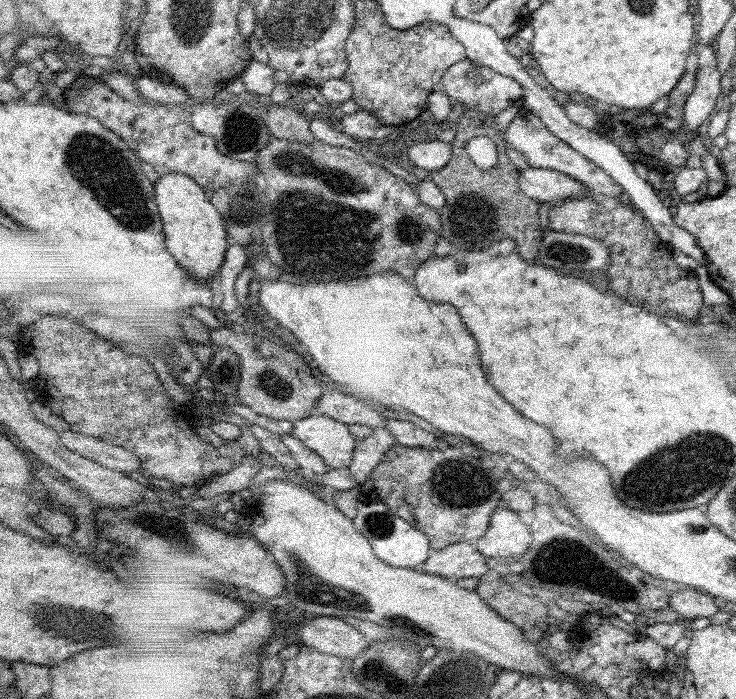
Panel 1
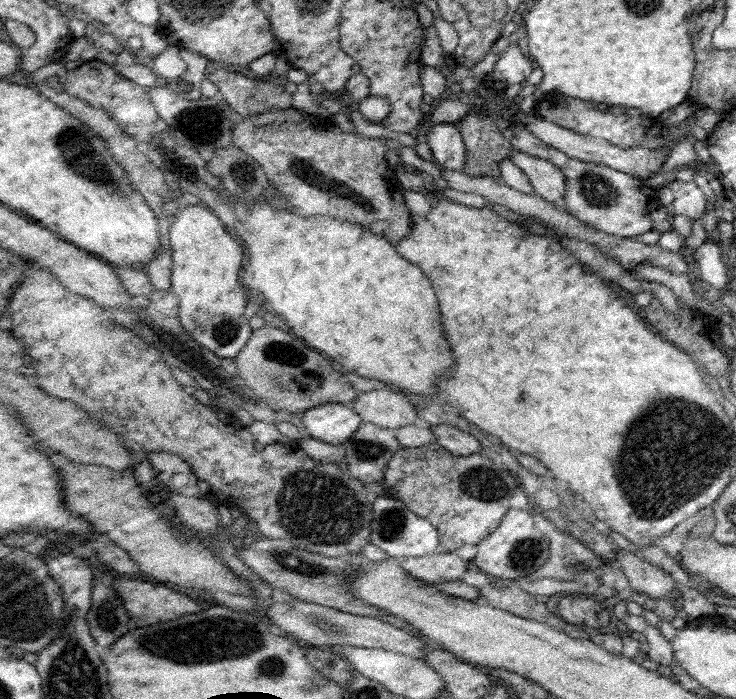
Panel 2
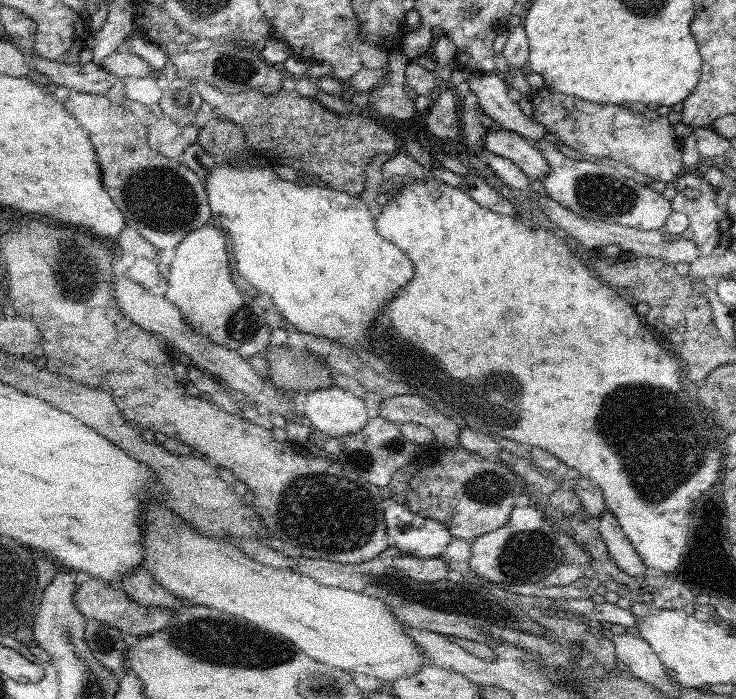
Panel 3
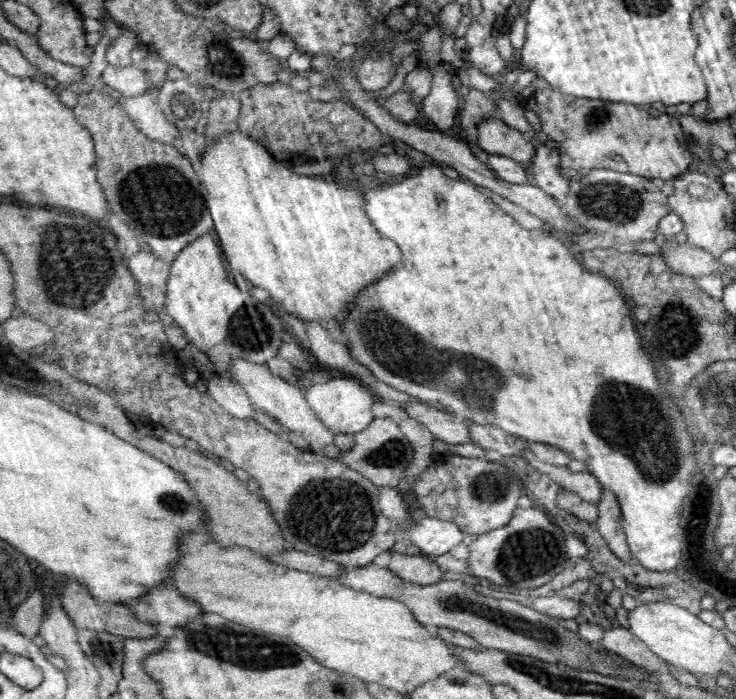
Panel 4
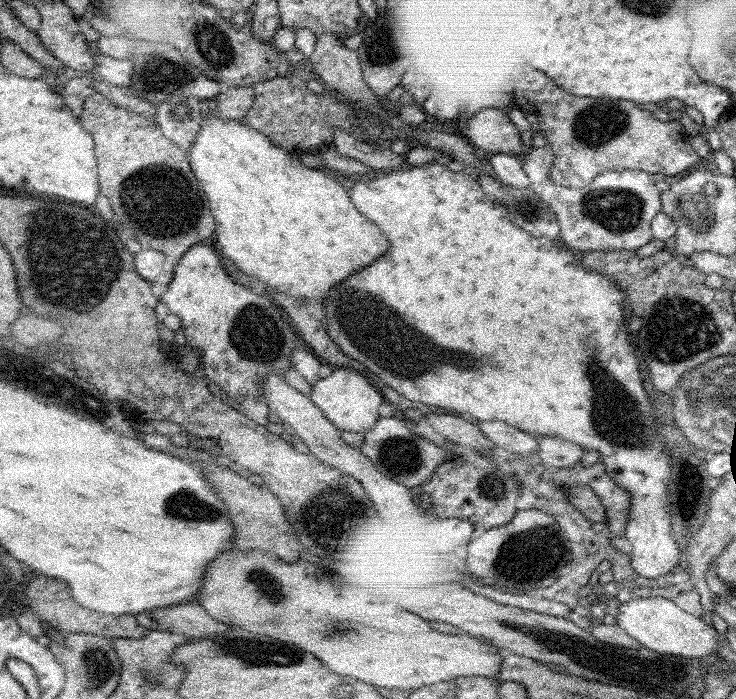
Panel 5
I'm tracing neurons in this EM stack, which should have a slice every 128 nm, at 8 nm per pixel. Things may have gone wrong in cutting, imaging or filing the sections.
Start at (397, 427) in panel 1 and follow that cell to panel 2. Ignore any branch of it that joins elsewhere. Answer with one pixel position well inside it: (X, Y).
(459, 443)

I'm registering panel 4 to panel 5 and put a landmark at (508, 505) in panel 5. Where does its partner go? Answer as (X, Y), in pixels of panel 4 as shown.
(508, 505)

